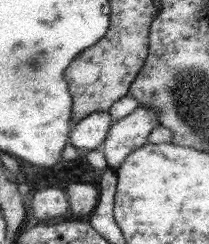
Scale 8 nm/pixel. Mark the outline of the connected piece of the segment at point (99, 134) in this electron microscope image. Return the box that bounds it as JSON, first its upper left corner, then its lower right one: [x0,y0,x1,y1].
[69,111,111,152]

